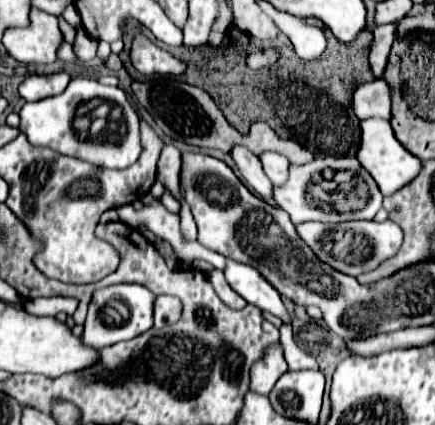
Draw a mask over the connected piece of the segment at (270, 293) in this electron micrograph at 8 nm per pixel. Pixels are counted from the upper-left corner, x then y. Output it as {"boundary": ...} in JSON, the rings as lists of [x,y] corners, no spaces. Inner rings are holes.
{"boundary":[[[226,259],[226,267],[224,267],[224,275],[228,285],[242,295],[248,303],[260,307],[262,311],[268,311],[276,317],[280,317],[286,325],[292,325],[292,317],[286,309],[286,305],[280,299],[280,293],[260,275],[260,271],[256,271],[254,267],[234,261],[234,259]]]}

